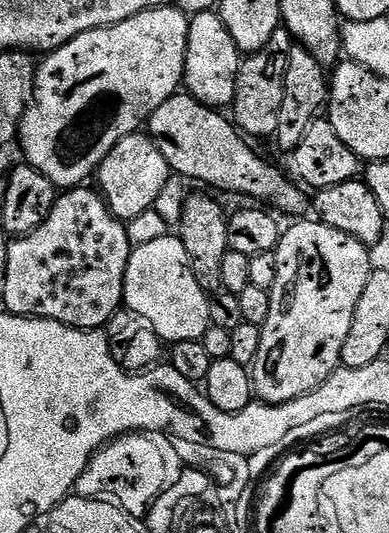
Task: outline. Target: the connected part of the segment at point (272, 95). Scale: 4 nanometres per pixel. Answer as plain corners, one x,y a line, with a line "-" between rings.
278,29
271,33
271,39
258,51
246,54
241,60
241,68
235,81
235,97
231,104
231,119
238,131
254,140
275,136
279,109
283,105
287,53
293,46
295,43
289,32

